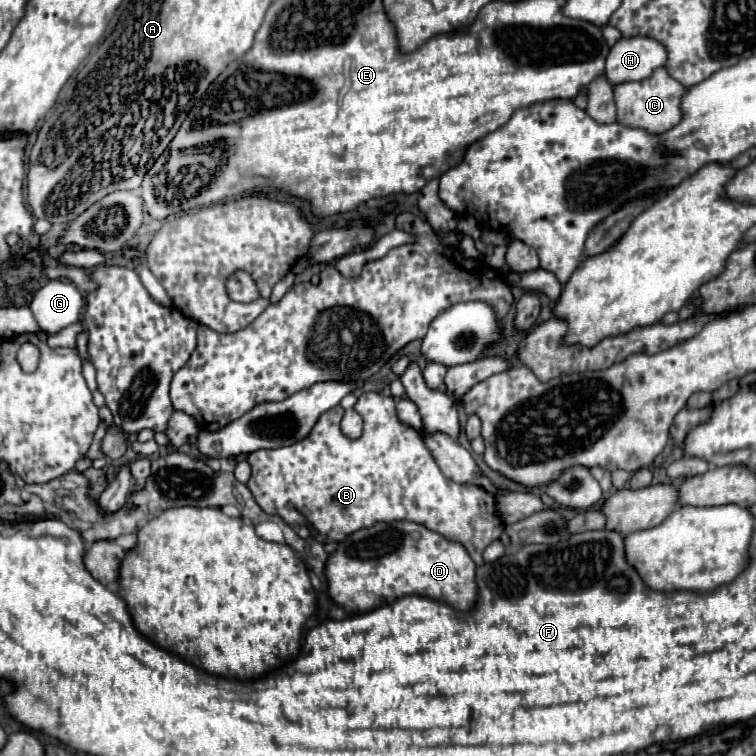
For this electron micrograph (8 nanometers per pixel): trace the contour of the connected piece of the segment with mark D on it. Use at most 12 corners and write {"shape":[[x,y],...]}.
{"shape":[[410,521],[348,535],[326,563],[348,613],[406,595],[478,599],[458,541]]}

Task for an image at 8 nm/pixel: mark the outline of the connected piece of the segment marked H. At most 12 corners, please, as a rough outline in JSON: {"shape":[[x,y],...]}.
{"shape":[[650,37],[618,39],[606,57],[612,85],[664,67]]}

